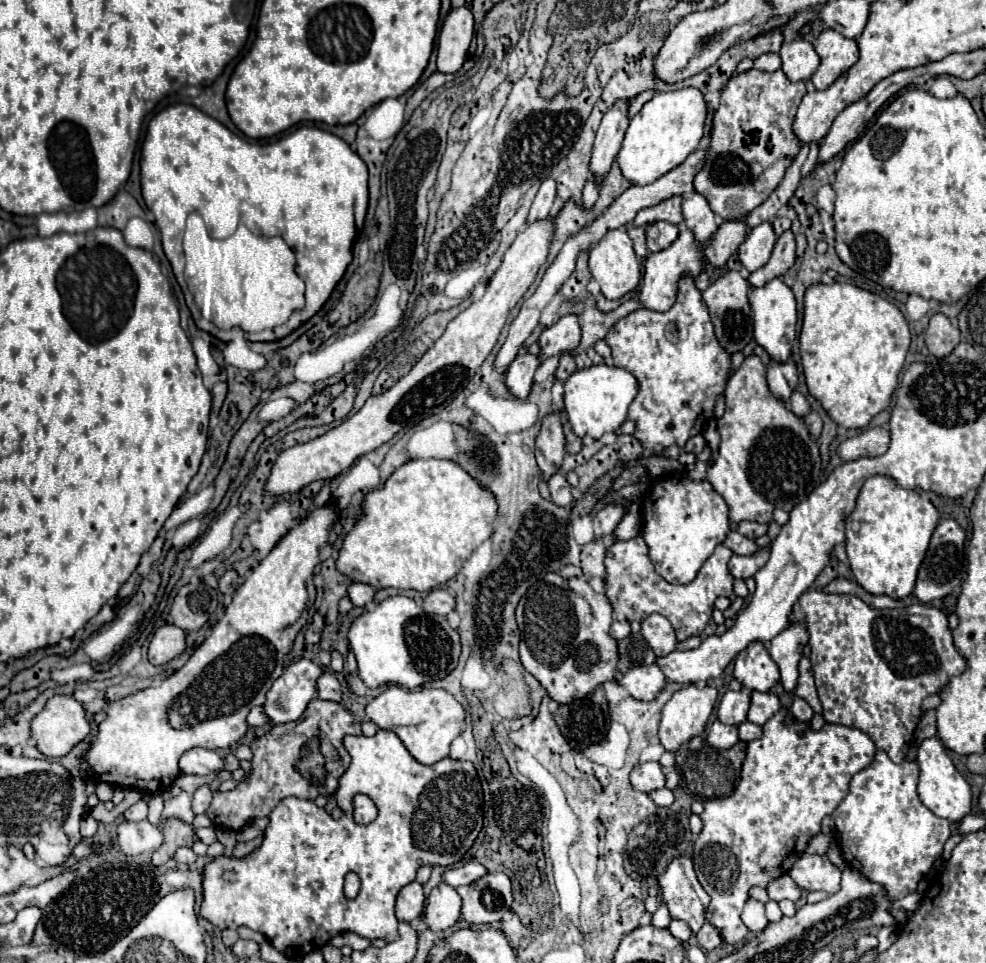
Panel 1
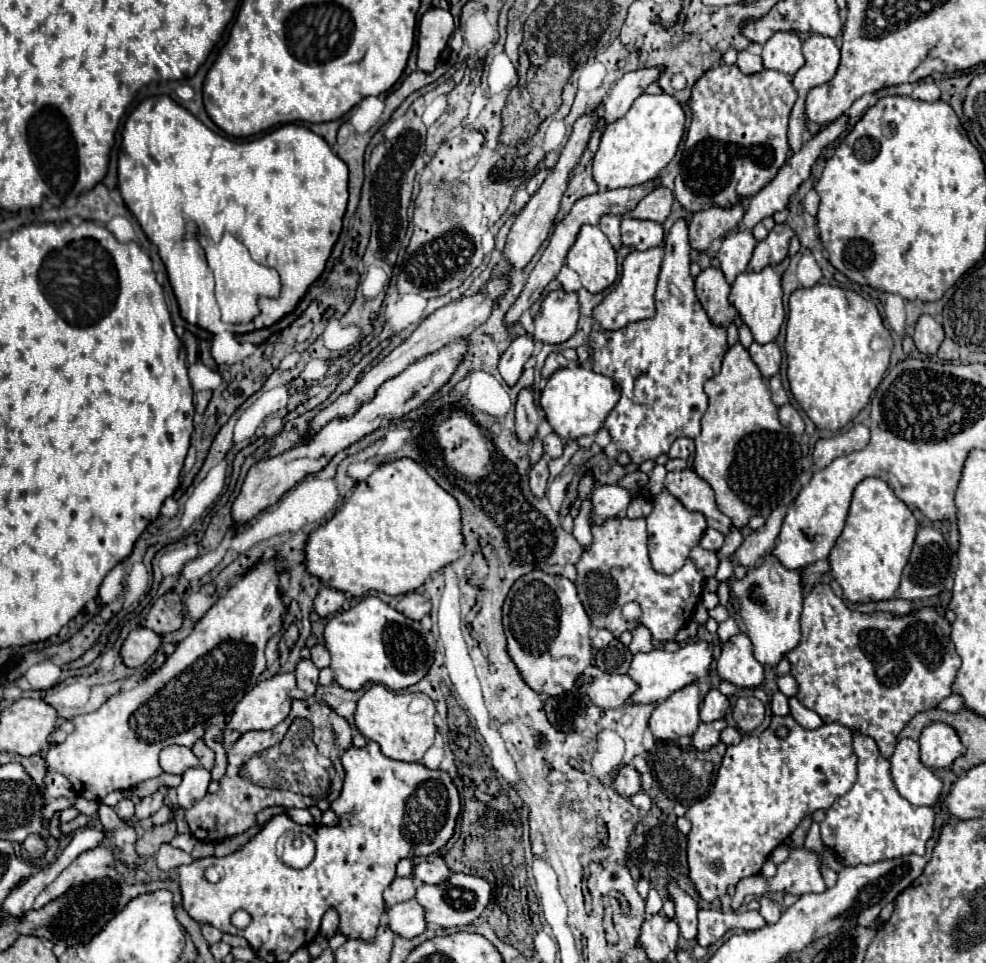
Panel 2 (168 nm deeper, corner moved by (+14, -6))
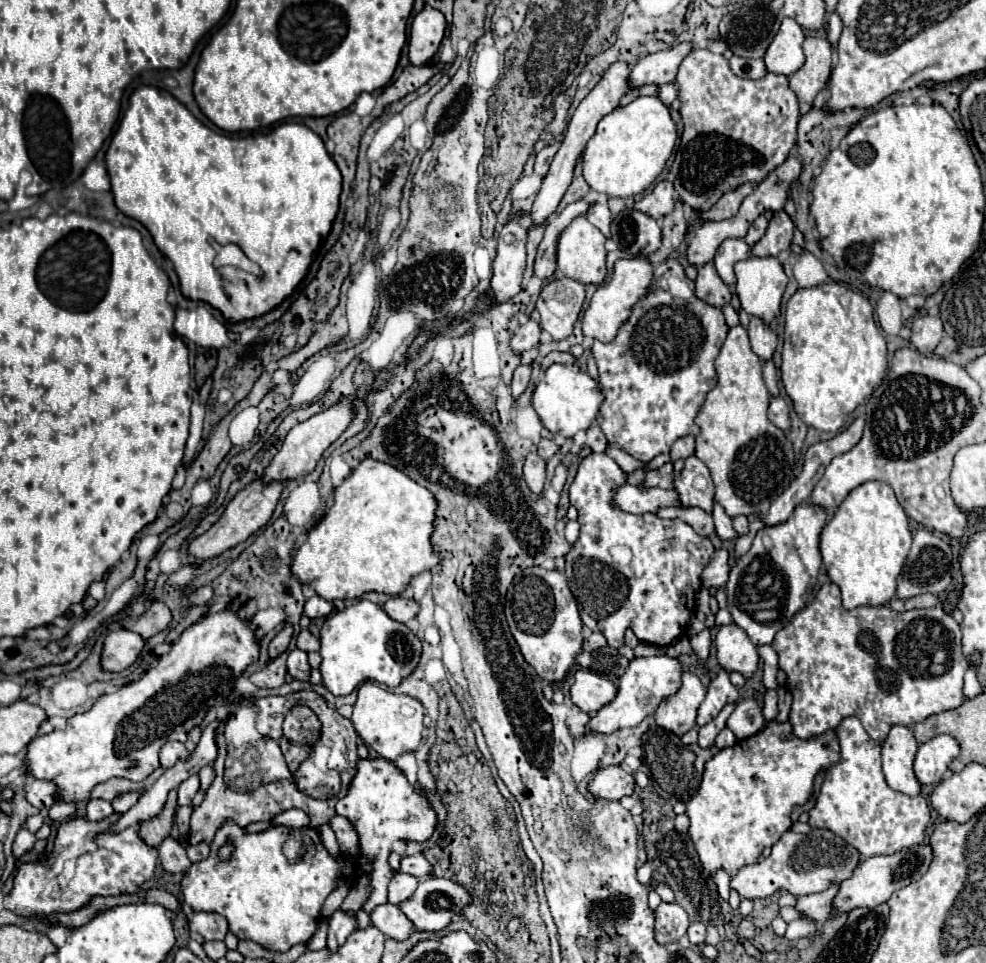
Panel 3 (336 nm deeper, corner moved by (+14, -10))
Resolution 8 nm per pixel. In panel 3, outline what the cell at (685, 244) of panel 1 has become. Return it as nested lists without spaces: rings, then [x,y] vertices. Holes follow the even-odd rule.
[[[628,258],[628,260],[618,260],[612,268],[610,280],[600,284],[588,304],[588,310],[582,316],[582,332],[586,338],[596,338],[600,342],[612,342],[616,338],[618,326],[626,322],[630,316],[630,310],[642,294],[646,294],[652,278],[652,264],[642,260],[642,258]]]

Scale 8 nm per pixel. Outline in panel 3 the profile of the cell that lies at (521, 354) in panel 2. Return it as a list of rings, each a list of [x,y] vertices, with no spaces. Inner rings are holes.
[[[530,318],[530,320],[528,320],[526,324],[522,324],[522,326],[518,328],[518,332],[514,334],[514,338],[512,338],[512,342],[510,342],[512,350],[516,350],[516,352],[522,354],[524,350],[534,348],[534,346],[538,344],[538,340],[540,340],[540,332],[542,332],[540,324]]]

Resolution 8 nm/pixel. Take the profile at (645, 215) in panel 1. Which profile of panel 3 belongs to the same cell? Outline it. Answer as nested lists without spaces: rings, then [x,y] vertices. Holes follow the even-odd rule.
[[[668,180],[658,182],[640,202],[634,204],[634,208],[644,212],[644,214],[650,214],[652,218],[662,218],[662,216],[670,214],[674,208],[672,182],[668,182]]]

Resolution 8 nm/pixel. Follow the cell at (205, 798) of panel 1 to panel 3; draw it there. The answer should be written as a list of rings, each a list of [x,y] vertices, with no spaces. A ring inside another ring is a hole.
[[[190,776],[188,780],[184,780],[180,786],[178,786],[178,806],[190,806],[194,794],[198,792],[200,788],[200,780],[198,776]]]

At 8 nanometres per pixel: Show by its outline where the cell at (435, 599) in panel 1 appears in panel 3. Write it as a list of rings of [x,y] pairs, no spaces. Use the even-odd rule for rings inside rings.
[[[392,596],[384,602],[384,612],[396,622],[408,622],[418,614],[418,604],[414,600],[406,600],[402,596]]]

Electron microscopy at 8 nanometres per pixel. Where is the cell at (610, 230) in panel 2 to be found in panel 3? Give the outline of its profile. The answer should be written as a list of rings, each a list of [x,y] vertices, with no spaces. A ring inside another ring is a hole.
[[[594,202],[590,204],[588,212],[586,212],[586,218],[608,238],[610,236],[610,222],[612,222],[612,216],[610,216],[610,210],[604,202]]]

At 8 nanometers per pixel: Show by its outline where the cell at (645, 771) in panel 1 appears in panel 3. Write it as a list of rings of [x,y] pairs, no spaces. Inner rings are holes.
[[[606,766],[594,772],[592,780],[588,782],[588,792],[594,798],[620,800],[624,796],[632,796],[634,786],[636,782],[630,772],[624,772],[618,766]]]

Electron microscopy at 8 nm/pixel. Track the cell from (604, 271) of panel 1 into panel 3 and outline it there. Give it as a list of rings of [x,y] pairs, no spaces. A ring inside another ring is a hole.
[[[576,216],[568,228],[562,230],[556,244],[556,264],[564,276],[582,284],[600,284],[606,278],[606,250],[604,234],[592,226],[584,216]]]

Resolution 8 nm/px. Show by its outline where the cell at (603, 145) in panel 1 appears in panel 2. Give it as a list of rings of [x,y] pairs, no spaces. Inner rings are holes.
[[[646,68],[646,70],[636,70],[630,74],[624,74],[602,102],[600,118],[604,120],[604,124],[612,124],[612,122],[620,120],[630,110],[632,102],[646,90],[648,84],[656,82],[658,76],[660,76],[658,68]]]

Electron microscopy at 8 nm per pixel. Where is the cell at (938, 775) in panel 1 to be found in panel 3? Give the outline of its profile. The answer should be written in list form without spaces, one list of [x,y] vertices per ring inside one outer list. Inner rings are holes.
[[[892,726],[882,744],[882,770],[890,788],[916,796],[920,794],[920,782],[914,776],[912,762],[918,750],[918,742],[910,728]]]

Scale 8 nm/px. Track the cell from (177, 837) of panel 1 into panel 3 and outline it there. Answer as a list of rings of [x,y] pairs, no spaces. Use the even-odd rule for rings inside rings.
[[[172,790],[168,794],[168,800],[162,808],[162,812],[146,822],[140,824],[140,834],[142,834],[142,840],[148,844],[148,846],[160,846],[160,842],[164,838],[170,836],[170,830],[172,830],[172,824],[174,824],[174,812],[176,812],[176,792]]]

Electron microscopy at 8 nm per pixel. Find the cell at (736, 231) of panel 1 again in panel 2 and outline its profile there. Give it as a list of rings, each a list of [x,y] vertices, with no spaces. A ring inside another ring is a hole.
[[[742,202],[730,210],[702,210],[692,216],[690,246],[698,252],[706,252],[714,240],[722,240],[728,232],[736,230],[744,218]]]

